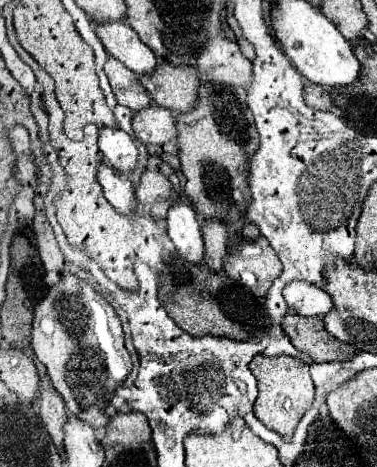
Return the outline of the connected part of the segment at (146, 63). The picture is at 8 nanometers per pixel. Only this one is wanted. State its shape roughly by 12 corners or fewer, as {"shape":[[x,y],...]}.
{"shape":[[124,21],[96,23],[106,51],[134,73],[158,61]]}

